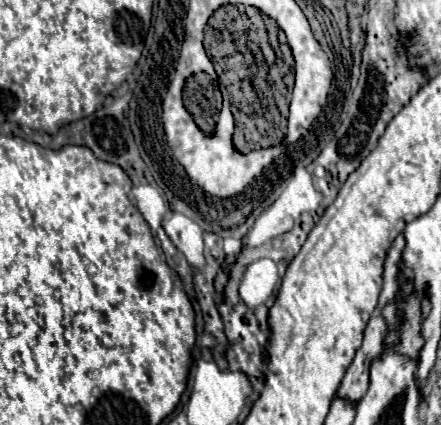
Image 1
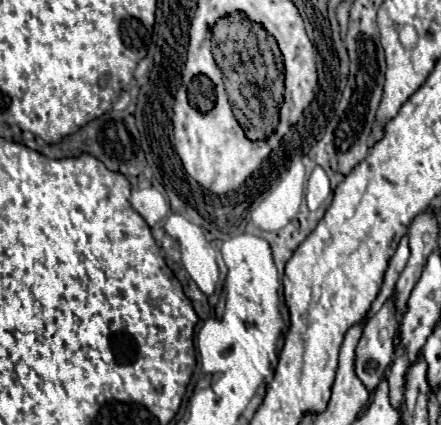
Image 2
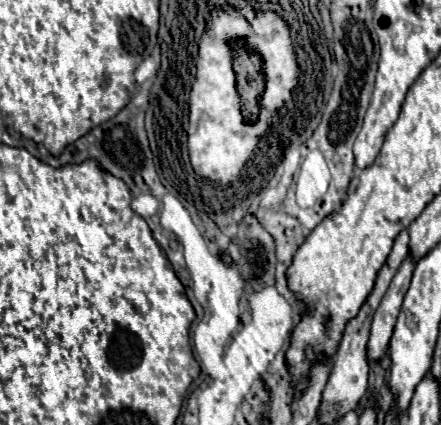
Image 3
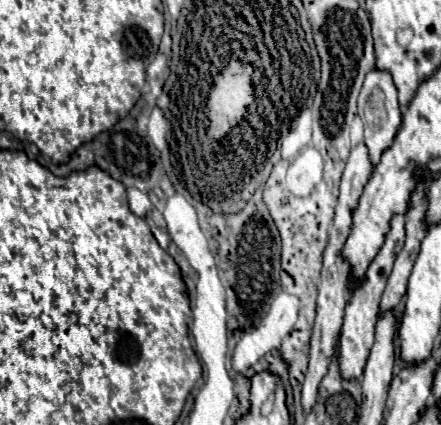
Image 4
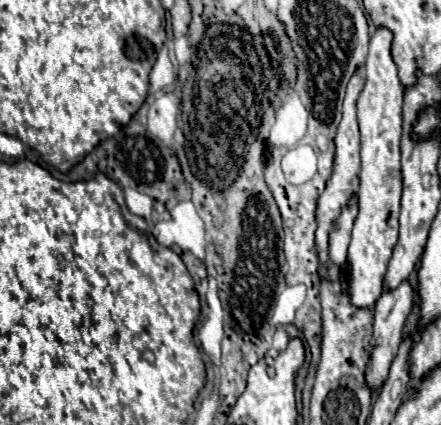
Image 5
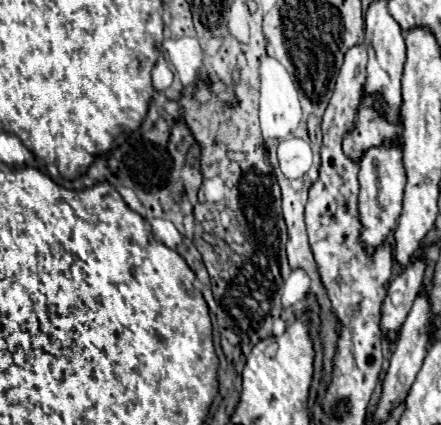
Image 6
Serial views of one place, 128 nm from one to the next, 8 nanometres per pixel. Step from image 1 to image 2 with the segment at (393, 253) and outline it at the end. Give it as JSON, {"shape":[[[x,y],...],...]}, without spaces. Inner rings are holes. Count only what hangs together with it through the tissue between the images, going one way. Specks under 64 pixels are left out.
{"shape":[[[404,236],[404,238],[400,240],[398,248],[396,248],[396,254],[390,258],[390,264],[388,264],[388,270],[386,270],[386,276],[384,276],[384,284],[382,284],[380,294],[376,296],[376,300],[374,300],[374,304],[372,304],[370,312],[368,312],[368,318],[374,316],[374,314],[382,308],[382,304],[384,304],[384,300],[388,300],[388,296],[392,296],[394,286],[396,286],[396,280],[400,278],[400,272],[404,270],[406,262],[408,262],[408,256],[410,256],[408,236]]]}

